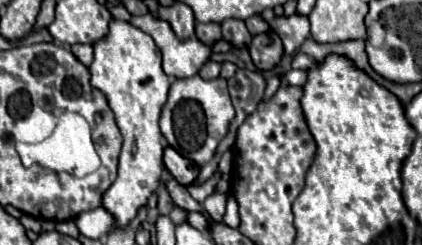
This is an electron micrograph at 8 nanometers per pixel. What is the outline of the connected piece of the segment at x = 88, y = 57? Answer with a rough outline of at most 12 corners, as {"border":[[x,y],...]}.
{"border":[[76,43],[70,51],[84,63],[92,63],[92,45]]}

